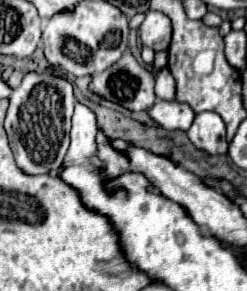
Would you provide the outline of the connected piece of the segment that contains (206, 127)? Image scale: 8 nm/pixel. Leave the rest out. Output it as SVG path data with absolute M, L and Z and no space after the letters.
M203 111L187 131L191 143L211 155L225 155L229 151L227 131L223 119L215 111Z

